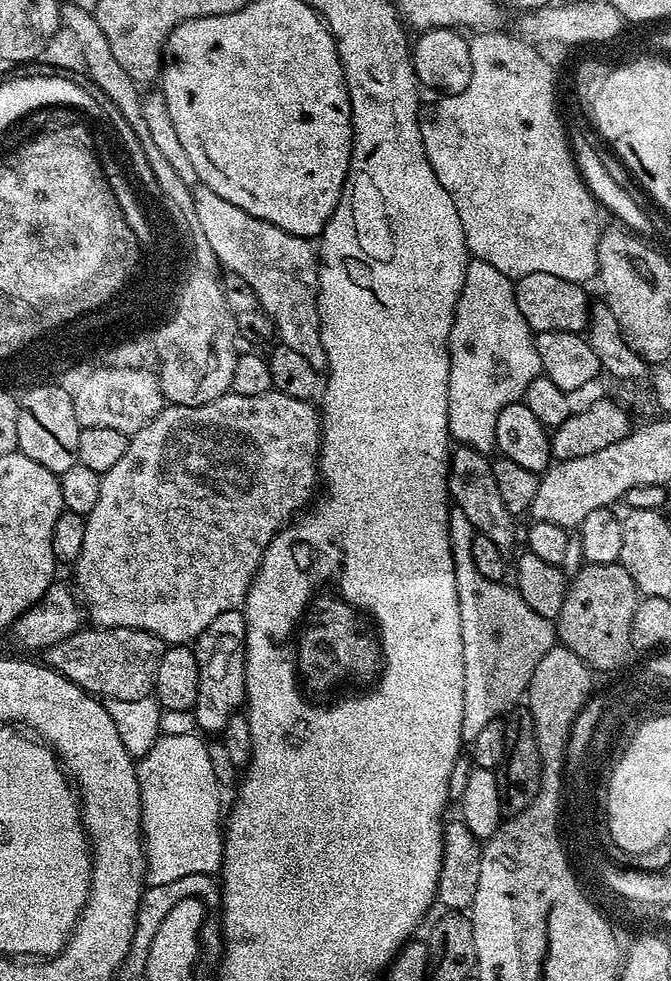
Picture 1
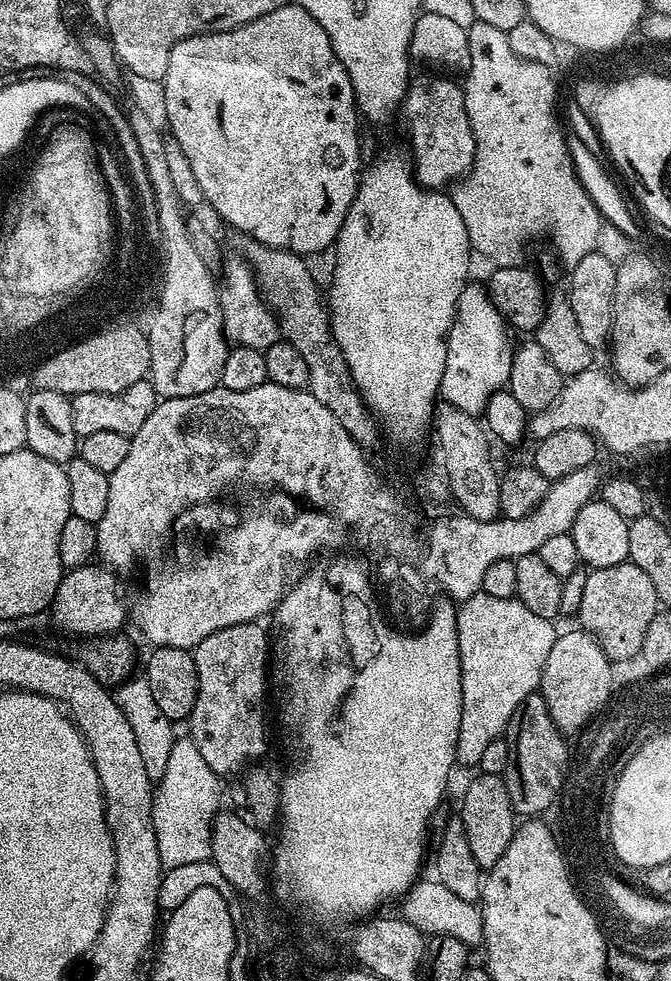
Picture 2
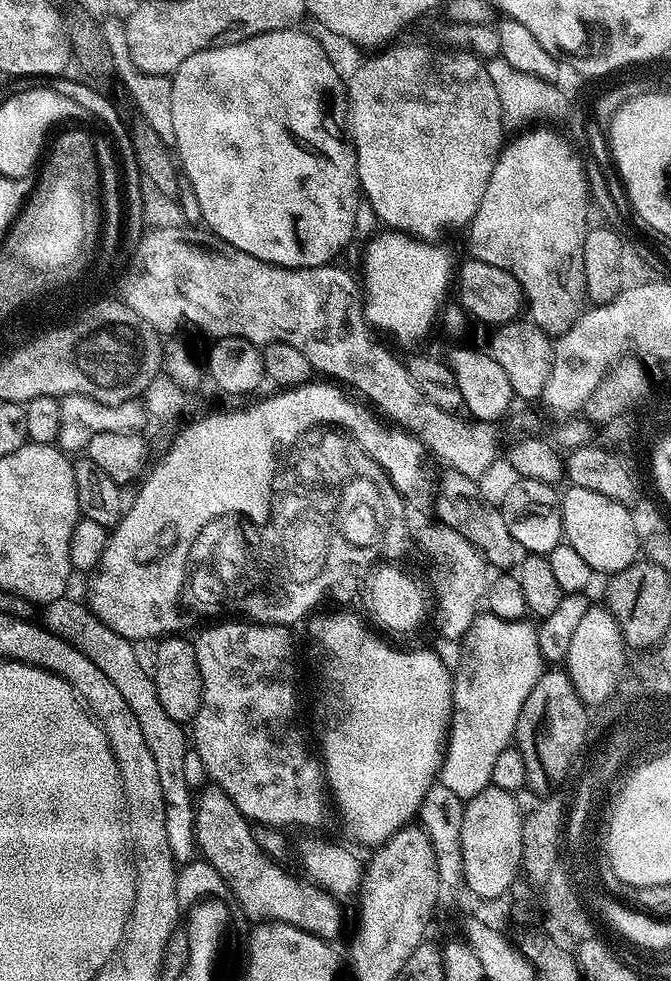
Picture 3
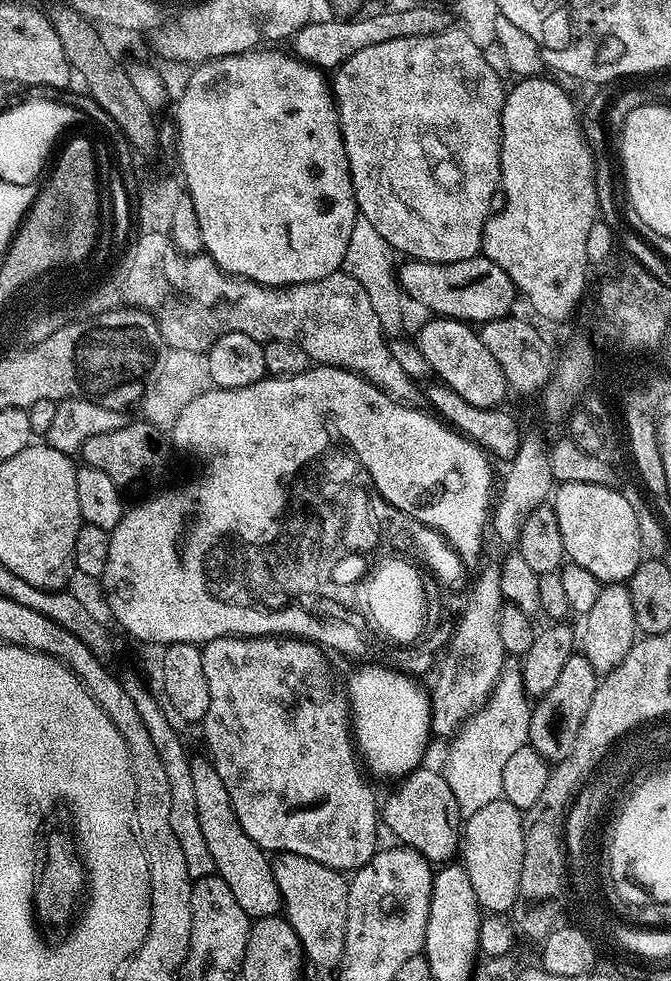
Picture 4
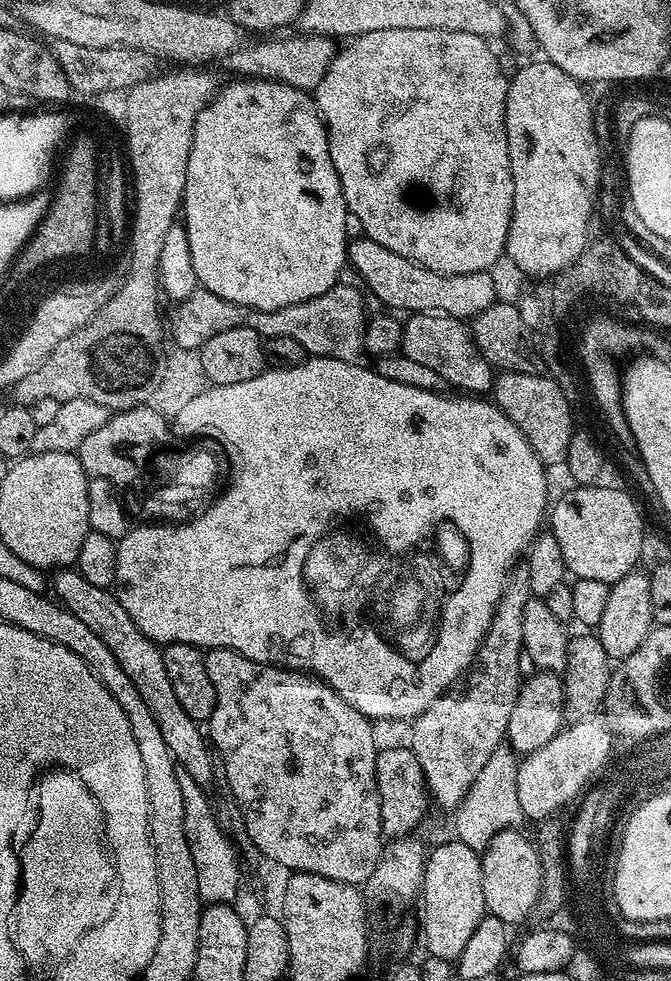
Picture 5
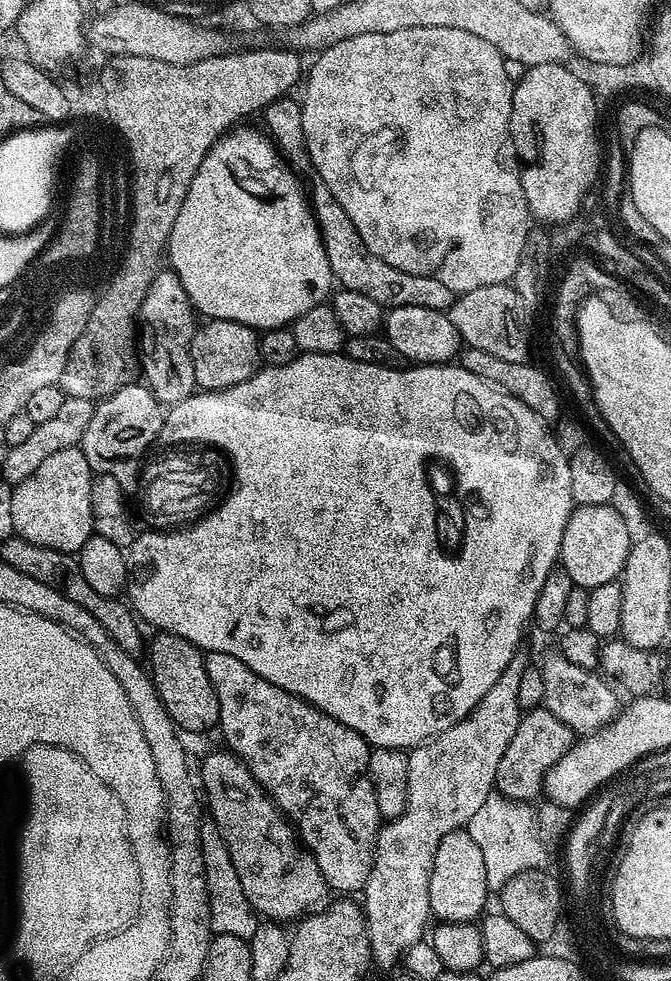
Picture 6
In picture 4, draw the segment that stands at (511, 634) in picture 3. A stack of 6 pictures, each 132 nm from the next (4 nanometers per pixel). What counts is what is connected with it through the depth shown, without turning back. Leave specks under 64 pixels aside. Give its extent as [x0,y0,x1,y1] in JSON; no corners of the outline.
[442,666,533,817]

